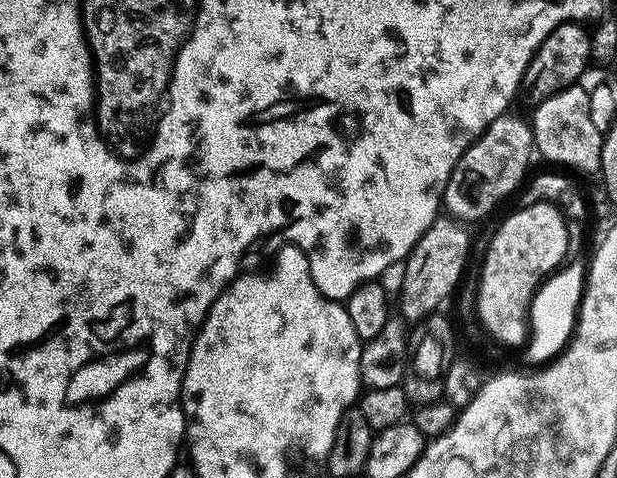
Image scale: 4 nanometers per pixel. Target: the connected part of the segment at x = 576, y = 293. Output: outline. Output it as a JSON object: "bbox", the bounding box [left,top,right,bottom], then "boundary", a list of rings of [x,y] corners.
{"bbox":[524,258,586,365],"boundary":[[[575,258],[563,264],[538,287],[530,303],[528,338],[524,347],[527,359],[534,363],[532,365],[545,364],[565,350],[577,322],[586,273],[585,262],[581,258]]]}

